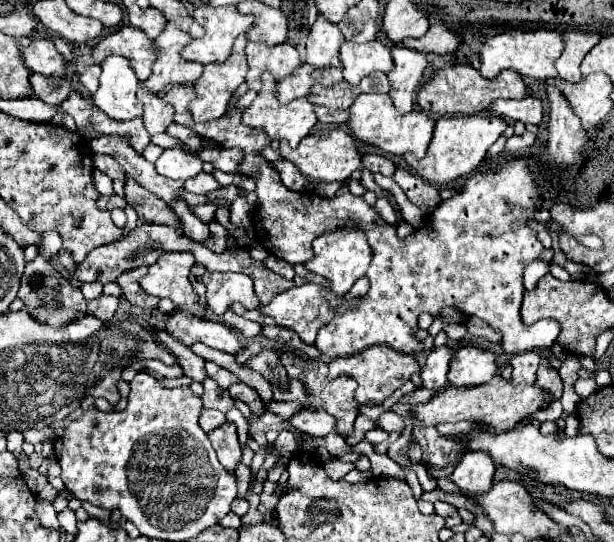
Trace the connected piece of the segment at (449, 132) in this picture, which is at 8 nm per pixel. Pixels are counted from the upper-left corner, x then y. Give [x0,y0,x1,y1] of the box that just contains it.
[405,115,507,185]

